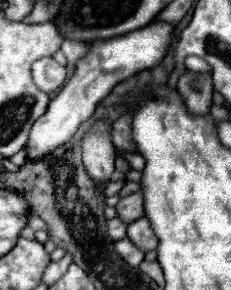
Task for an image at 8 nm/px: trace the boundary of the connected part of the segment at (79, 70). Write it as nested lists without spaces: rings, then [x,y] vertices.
[[[150,23],[144,29],[136,29],[132,33],[126,33],[124,37],[114,37],[112,41],[96,41],[90,43],[88,55],[78,61],[74,77],[62,87],[62,91],[50,101],[50,109],[32,125],[28,141],[26,141],[26,159],[28,161],[40,161],[44,153],[50,153],[52,149],[58,149],[60,143],[64,145],[74,137],[78,127],[88,121],[96,109],[96,105],[114,89],[116,83],[132,77],[134,73],[142,69],[152,69],[162,61],[166,55],[170,41],[172,41],[174,27],[164,23]]]

